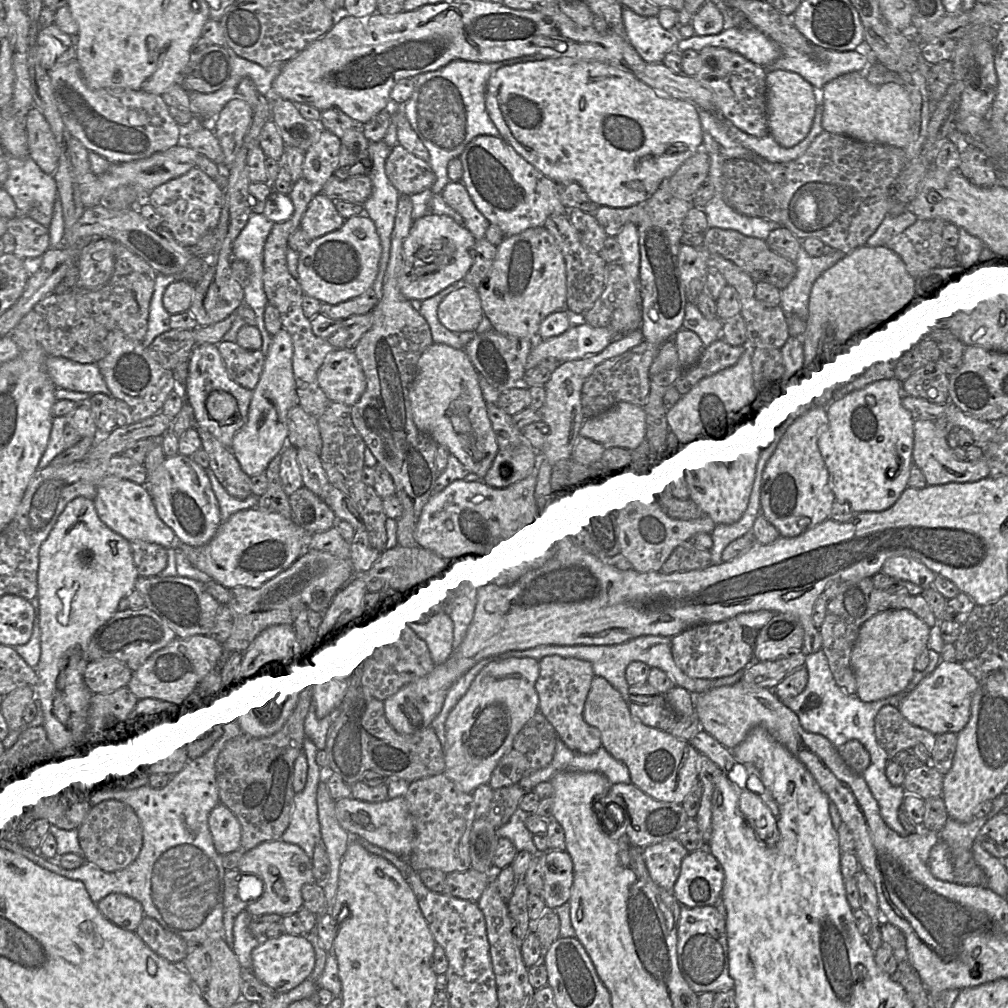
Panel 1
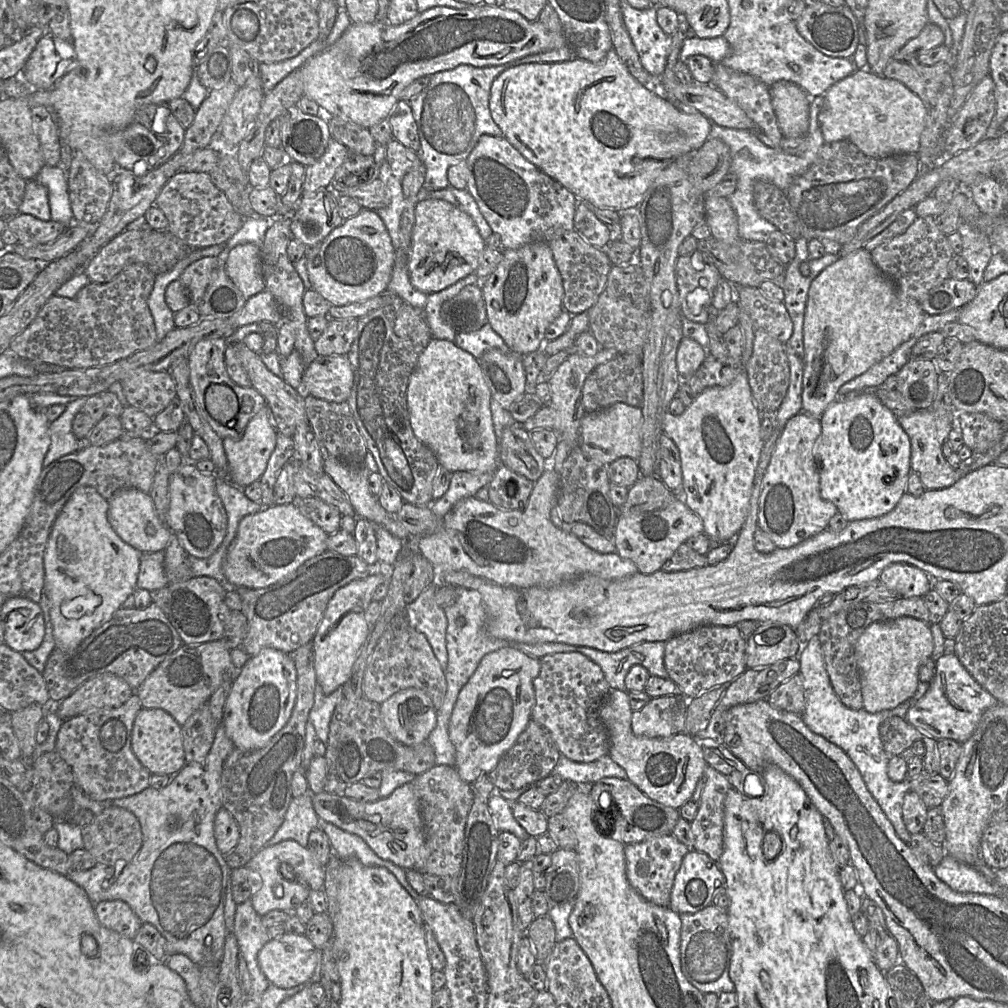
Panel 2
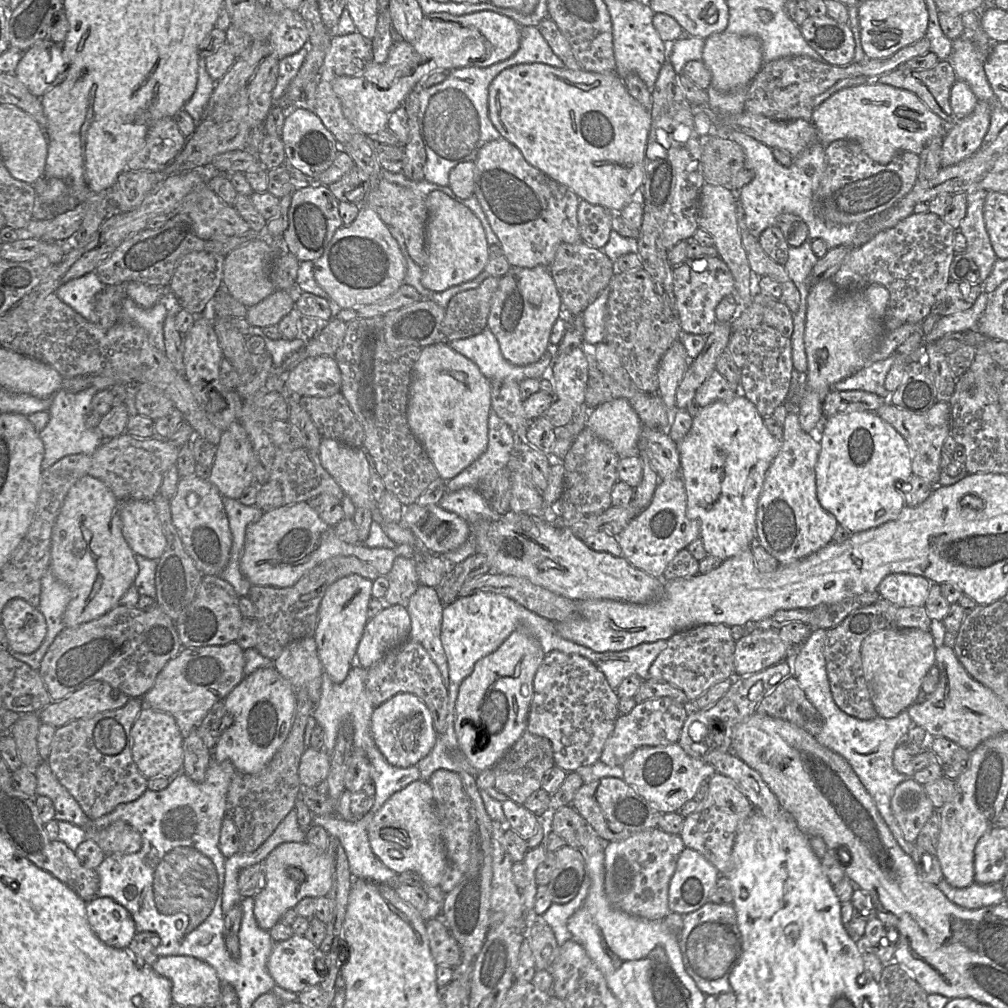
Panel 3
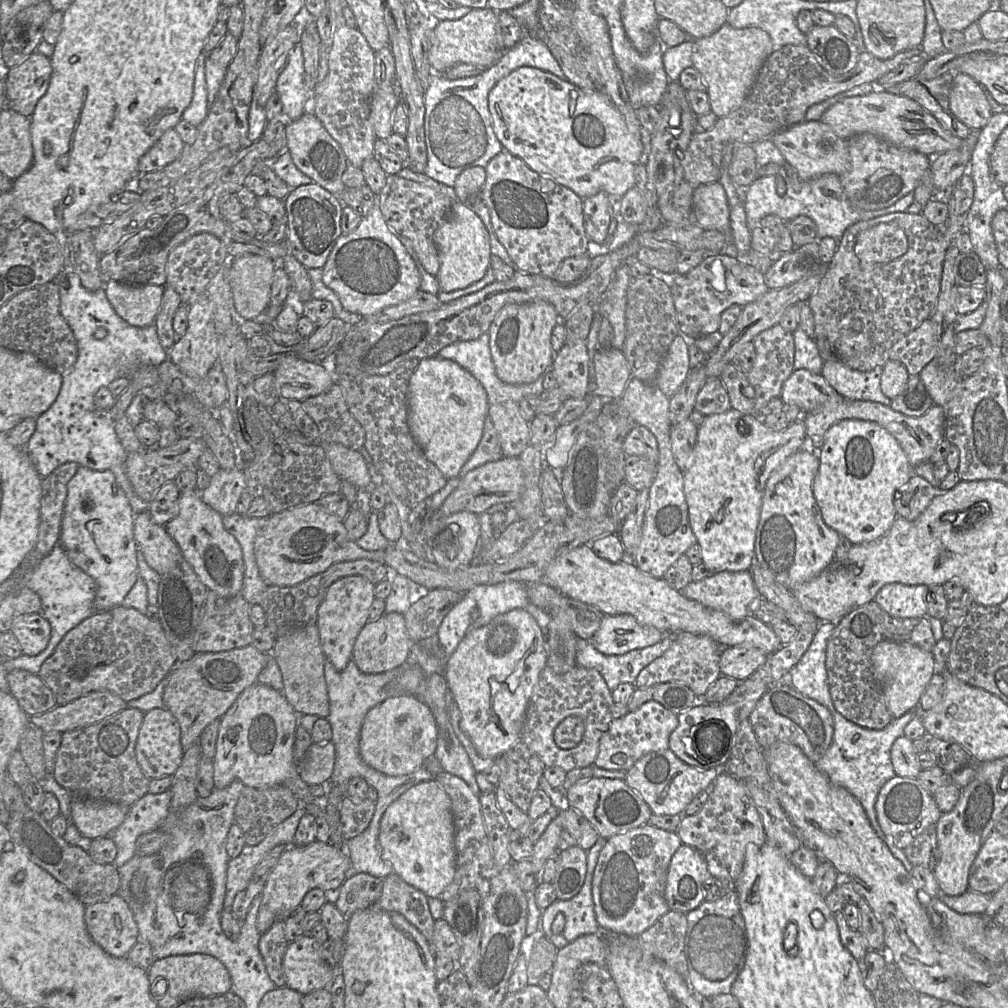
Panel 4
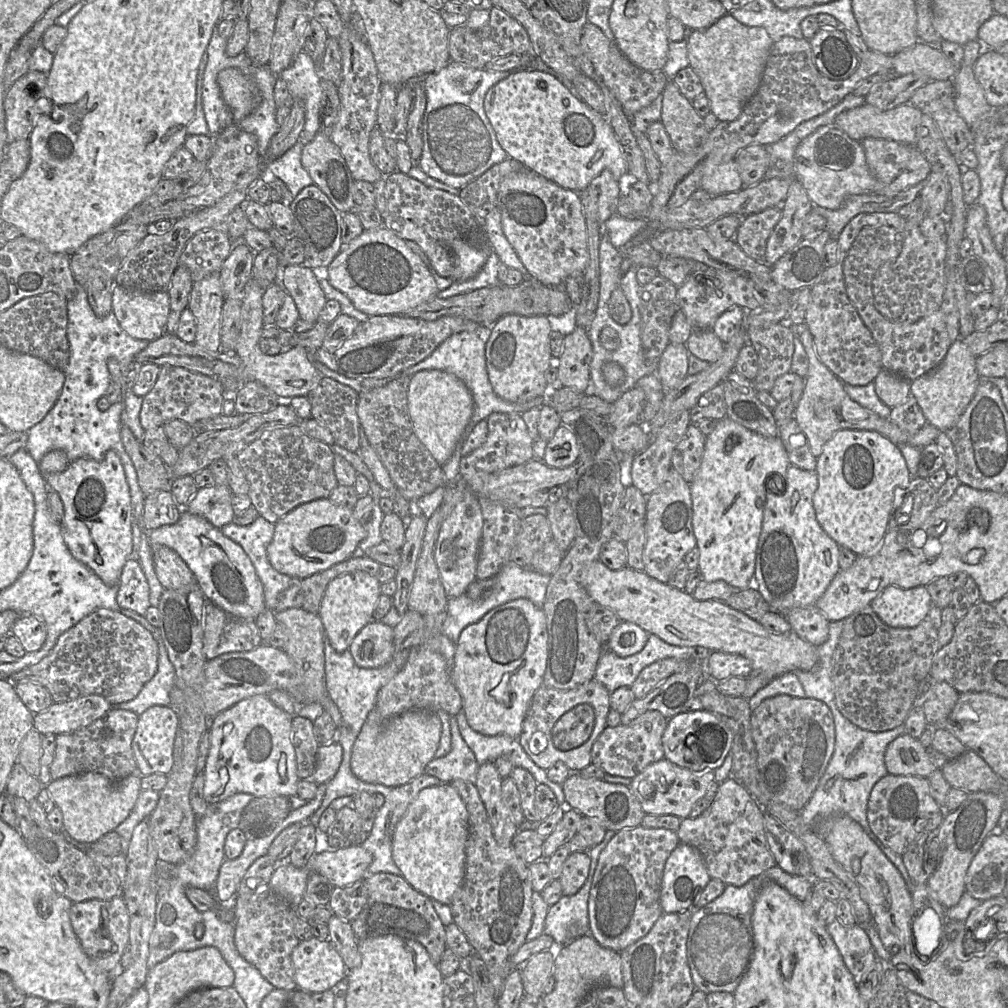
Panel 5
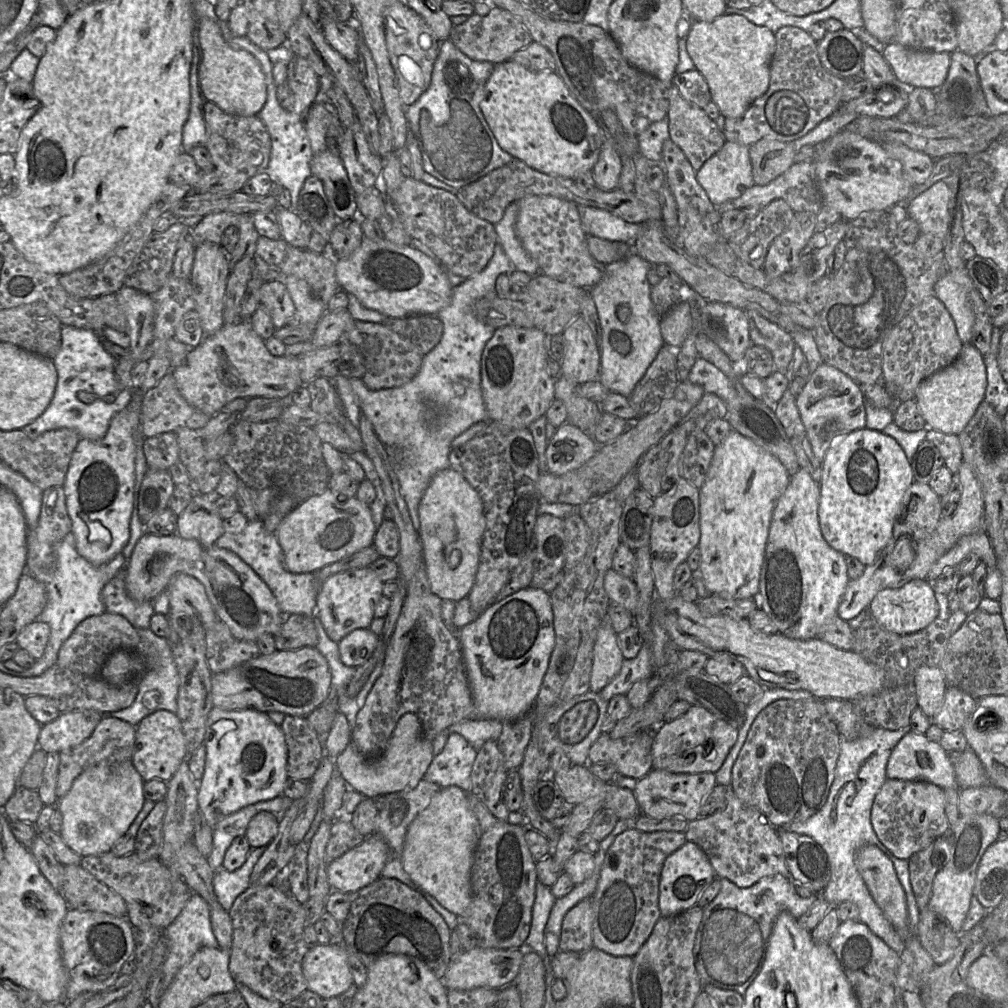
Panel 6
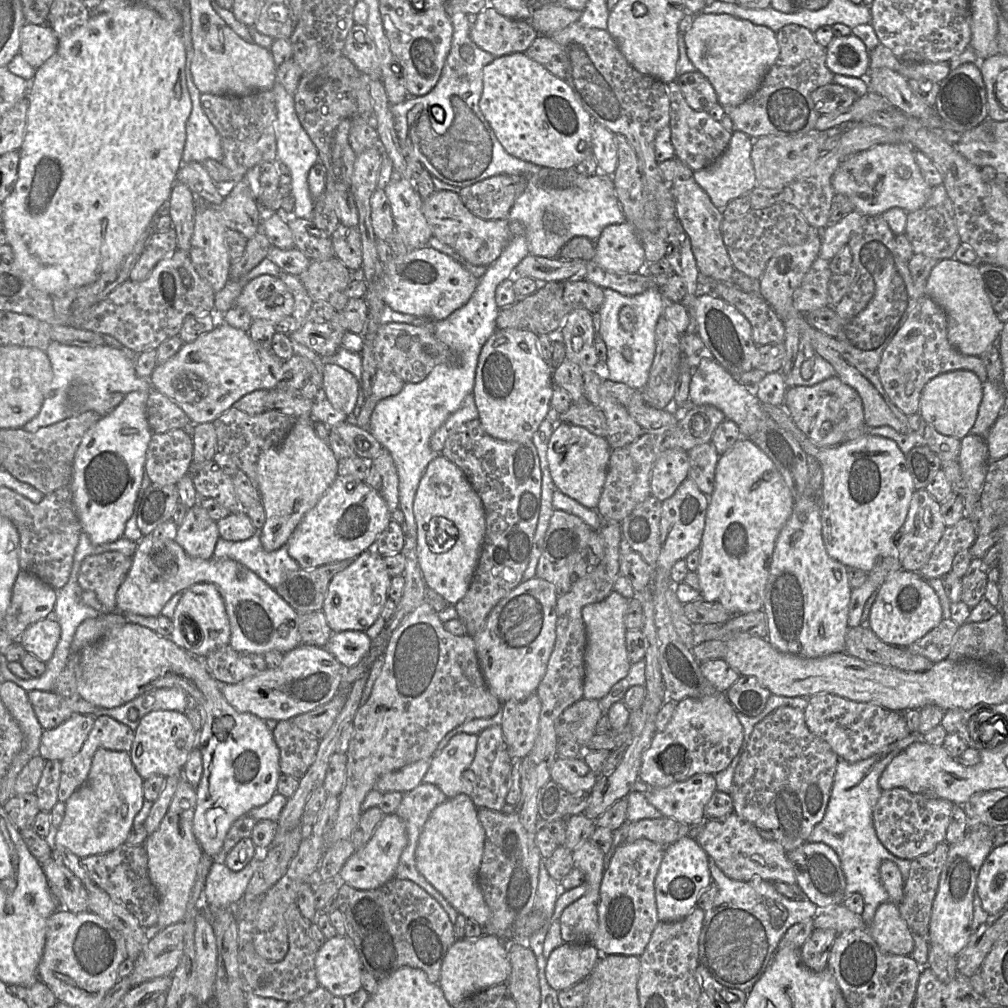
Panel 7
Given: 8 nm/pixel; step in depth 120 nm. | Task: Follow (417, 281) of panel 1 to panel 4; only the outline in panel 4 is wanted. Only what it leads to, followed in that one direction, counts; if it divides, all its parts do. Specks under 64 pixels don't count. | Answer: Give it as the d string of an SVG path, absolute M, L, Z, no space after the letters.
M459 200L441 221L433 236L438 250L440 269L436 274L439 292L463 289L482 279L490 265L491 247L488 231L479 216Z

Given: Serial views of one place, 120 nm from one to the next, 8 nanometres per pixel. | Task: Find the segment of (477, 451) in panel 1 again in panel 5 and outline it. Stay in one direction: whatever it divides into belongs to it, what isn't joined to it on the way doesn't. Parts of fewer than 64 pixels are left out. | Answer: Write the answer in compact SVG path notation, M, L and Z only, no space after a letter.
M422 370L411 376L407 389L407 410L414 433L437 463L443 465L466 436L473 413L473 398L455 375L441 370Z

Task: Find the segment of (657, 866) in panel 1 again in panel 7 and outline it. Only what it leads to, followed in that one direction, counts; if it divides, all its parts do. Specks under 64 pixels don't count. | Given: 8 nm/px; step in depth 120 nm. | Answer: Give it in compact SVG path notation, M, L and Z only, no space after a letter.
M648 839L619 845L604 871L598 905L599 926L593 945L603 955L640 957L658 923L655 899L655 878L665 848Z

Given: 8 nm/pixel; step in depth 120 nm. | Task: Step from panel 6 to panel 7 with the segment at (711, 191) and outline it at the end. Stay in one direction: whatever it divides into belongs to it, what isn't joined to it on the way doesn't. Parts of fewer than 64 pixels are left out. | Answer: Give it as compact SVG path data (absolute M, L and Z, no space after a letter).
M742 131L732 132L728 147L724 153L710 166L693 172L697 184L709 195L710 200L720 210L736 198L756 187L755 171L751 158L752 139Z

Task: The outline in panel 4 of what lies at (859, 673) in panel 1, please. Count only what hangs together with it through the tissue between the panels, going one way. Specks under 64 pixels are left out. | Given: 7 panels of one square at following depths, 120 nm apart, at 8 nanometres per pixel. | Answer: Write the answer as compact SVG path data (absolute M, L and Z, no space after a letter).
M879 642L871 656L872 670L894 719L910 711L919 712L922 693L934 674L933 652L925 651L908 642Z

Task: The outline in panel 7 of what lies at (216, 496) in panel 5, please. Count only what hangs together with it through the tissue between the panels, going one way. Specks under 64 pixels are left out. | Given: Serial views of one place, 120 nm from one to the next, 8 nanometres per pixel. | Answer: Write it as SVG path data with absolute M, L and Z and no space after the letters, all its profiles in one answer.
M198 502L188 509L178 527L175 541L190 557L207 560L213 557L219 538L217 522Z

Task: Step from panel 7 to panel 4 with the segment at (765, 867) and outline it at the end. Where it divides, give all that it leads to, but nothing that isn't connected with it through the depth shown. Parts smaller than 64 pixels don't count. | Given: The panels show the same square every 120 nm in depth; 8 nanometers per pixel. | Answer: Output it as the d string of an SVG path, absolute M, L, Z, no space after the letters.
M720 772L704 806L694 815L683 815L676 832L682 843L703 855L712 876L733 881L742 873L748 844L761 847L766 842L760 814L739 779L727 772Z

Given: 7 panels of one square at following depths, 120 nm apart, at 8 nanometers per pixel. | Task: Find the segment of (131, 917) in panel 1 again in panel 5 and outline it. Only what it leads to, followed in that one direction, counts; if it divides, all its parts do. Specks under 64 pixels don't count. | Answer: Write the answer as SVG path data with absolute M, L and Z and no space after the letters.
M122 896L73 903L70 918L85 953L104 971L112 975L118 972L121 957L129 946L129 915Z

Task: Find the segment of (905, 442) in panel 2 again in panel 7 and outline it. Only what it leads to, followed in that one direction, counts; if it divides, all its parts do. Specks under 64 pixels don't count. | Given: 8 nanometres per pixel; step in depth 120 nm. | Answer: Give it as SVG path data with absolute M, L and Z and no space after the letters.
M865 433L864 435L853 441L821 448L819 453L817 454L817 459L821 465L823 473L821 486L821 525L822 537L828 555L834 560L844 564L846 567L858 568L867 573L873 568L879 557L898 558L899 550L897 550L894 537L905 522L915 488L912 475L908 468L906 457L898 447L896 442L888 438L872 436L868 433Z

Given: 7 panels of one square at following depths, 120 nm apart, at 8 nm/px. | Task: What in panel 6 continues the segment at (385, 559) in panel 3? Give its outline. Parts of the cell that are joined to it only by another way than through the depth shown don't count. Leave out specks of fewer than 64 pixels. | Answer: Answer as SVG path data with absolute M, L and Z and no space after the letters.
M328 488L322 494L301 502L280 522L276 536L283 552L284 566L290 572L316 572L373 545L377 528L370 506L357 497L339 501L338 494Z

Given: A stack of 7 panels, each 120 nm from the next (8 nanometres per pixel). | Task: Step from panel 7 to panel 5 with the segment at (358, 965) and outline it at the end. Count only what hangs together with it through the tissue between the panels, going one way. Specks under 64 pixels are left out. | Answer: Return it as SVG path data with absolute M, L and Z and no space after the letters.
M313 936L300 941L291 959L297 989L311 994L331 990L347 976L344 961L329 940Z

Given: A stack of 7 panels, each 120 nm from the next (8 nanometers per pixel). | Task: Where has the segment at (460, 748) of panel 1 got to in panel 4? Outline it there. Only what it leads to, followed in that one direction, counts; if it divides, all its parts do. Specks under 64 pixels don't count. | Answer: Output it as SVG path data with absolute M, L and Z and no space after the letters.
M521 608L500 614L493 618L488 624L470 630L460 641L455 651L450 656L446 657L444 677L447 681L447 686L453 695L454 701L460 710L460 729L469 737L477 752L482 757L495 759L513 747L521 739L524 717L532 696L533 688L538 681L541 671L546 666L546 661L547 654L545 633L539 627L536 620L526 610Z

